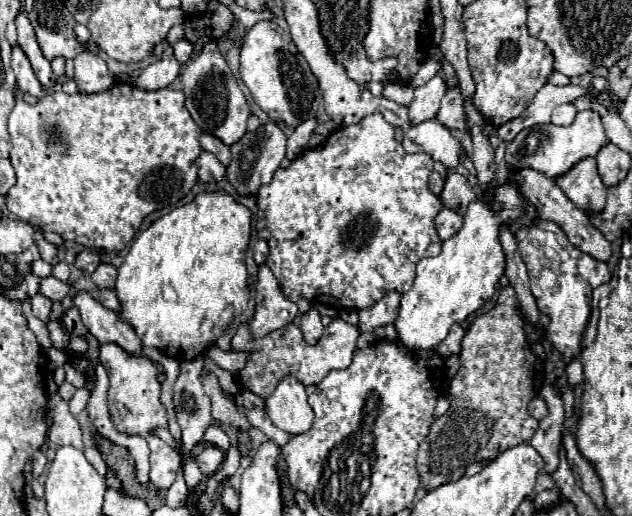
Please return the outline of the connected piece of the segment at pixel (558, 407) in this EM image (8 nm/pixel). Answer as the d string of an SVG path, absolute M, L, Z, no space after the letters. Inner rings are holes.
M544 385L540 391L540 397L548 405L548 415L540 421L538 431L530 439L530 445L542 455L546 461L544 471L554 473L560 463L560 437L564 429L564 403L560 397L560 389L556 385Z

